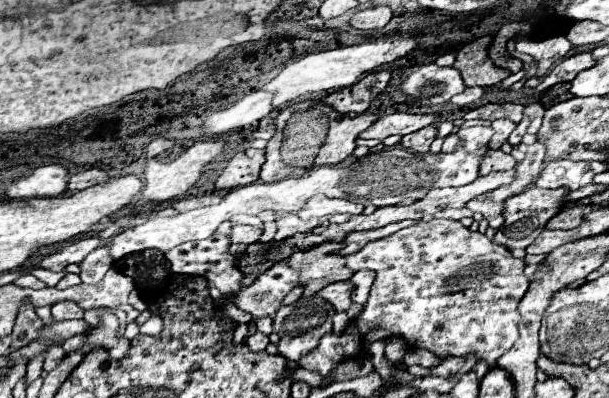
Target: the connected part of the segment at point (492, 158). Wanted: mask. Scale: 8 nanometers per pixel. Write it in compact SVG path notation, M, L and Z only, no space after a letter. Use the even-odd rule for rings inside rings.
M487 150L487 154L481 160L479 174L485 176L491 170L511 170L511 168L515 168L515 164L517 164L517 160L511 154L505 154L501 150Z

